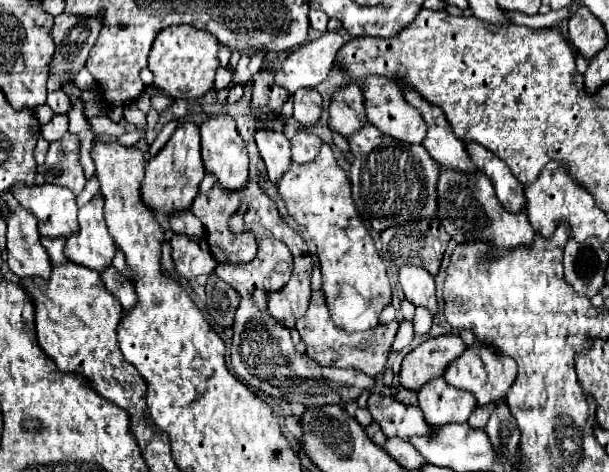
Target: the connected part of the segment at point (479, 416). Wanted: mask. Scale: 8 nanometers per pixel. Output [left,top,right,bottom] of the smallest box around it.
[468,404,496,428]

